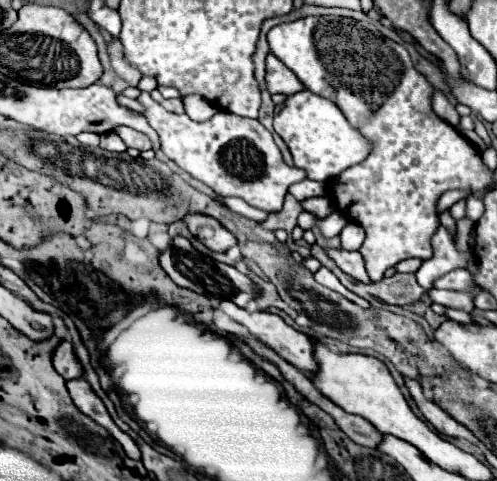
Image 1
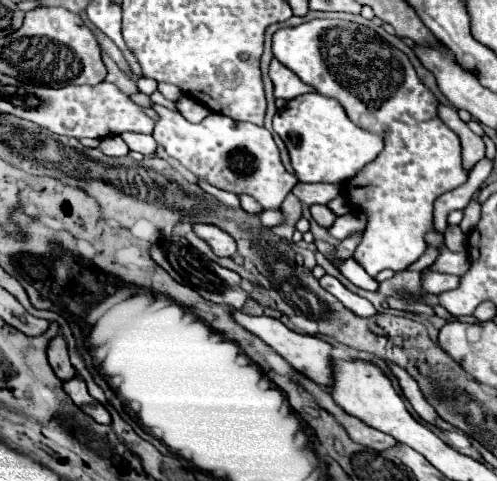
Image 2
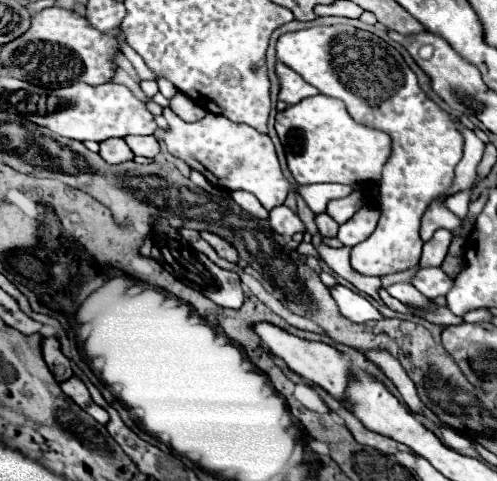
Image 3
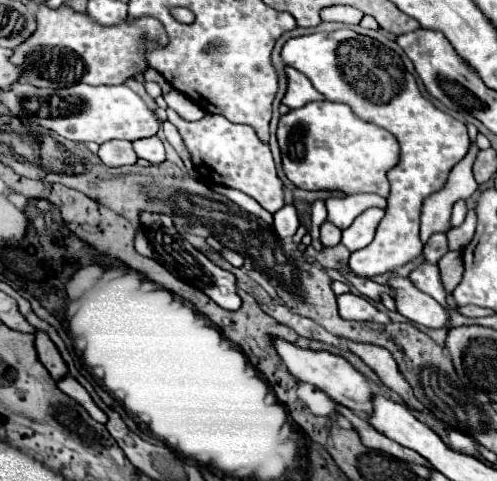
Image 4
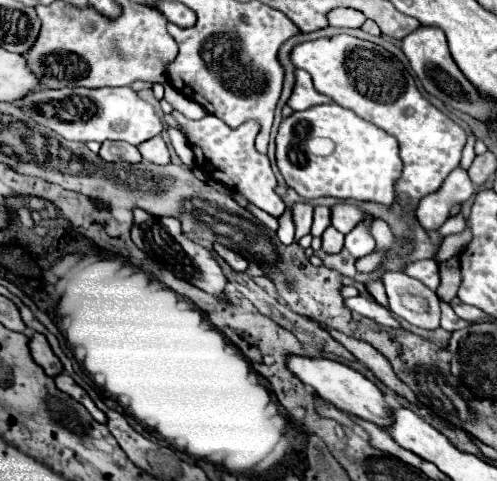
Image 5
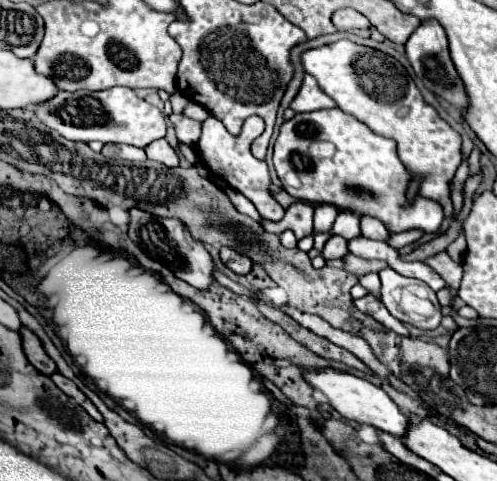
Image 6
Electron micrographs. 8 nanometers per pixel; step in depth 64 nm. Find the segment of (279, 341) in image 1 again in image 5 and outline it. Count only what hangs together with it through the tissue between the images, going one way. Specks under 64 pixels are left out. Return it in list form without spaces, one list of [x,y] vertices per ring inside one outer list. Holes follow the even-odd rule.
[[[288,354],[286,356],[288,362],[288,370],[298,376],[304,384],[312,386],[322,398],[326,398],[328,402],[332,402],[336,408],[346,410],[358,418],[364,418],[368,422],[374,422],[378,426],[388,424],[388,412],[390,406],[384,402],[382,392],[368,380],[364,378],[360,372],[352,370],[350,366],[330,360],[330,358],[308,358],[308,356],[296,356],[296,354]]]

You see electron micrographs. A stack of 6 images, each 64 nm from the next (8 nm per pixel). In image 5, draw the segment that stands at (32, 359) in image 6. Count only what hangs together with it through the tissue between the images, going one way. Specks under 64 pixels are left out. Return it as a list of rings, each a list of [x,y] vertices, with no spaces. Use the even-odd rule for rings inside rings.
[[[40,332],[30,334],[30,352],[32,352],[32,358],[36,360],[36,364],[40,364],[48,376],[54,378],[64,370],[62,362],[52,352],[52,348],[50,348],[50,344],[48,344],[44,334],[40,334]]]

